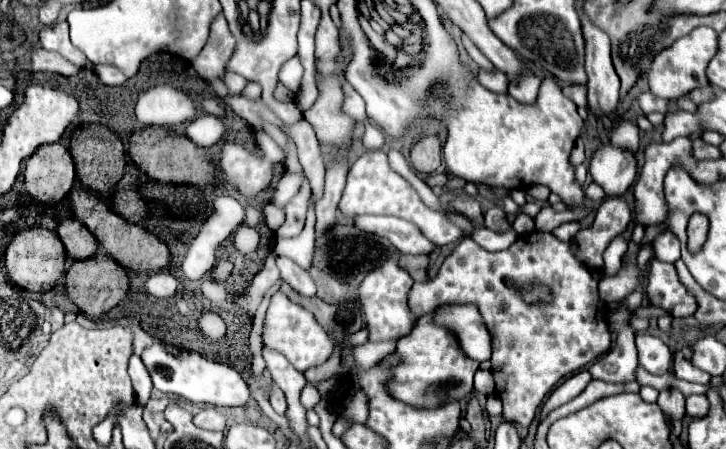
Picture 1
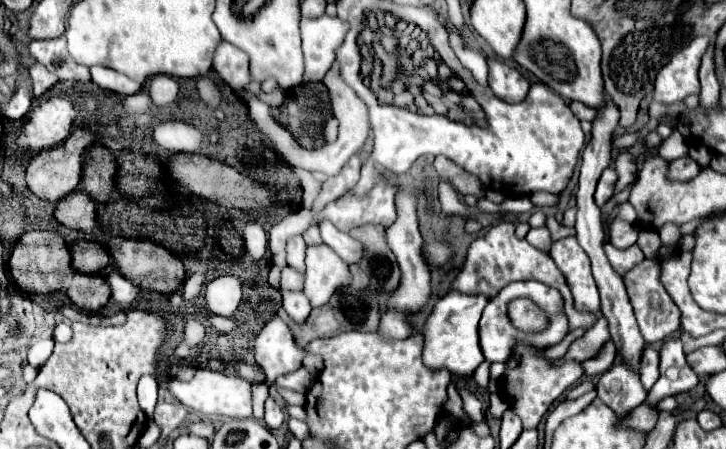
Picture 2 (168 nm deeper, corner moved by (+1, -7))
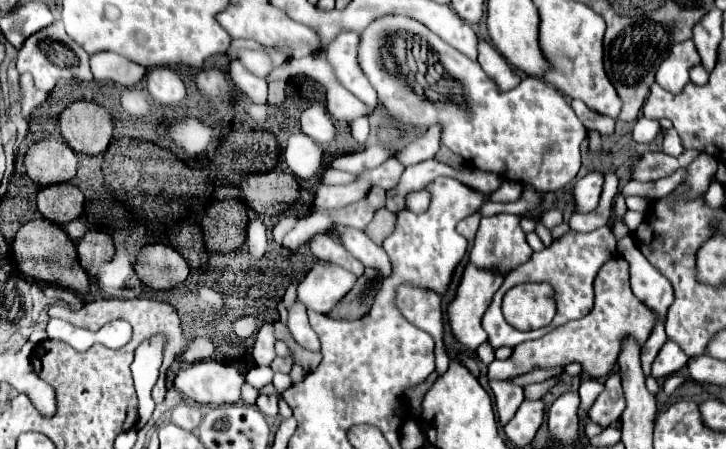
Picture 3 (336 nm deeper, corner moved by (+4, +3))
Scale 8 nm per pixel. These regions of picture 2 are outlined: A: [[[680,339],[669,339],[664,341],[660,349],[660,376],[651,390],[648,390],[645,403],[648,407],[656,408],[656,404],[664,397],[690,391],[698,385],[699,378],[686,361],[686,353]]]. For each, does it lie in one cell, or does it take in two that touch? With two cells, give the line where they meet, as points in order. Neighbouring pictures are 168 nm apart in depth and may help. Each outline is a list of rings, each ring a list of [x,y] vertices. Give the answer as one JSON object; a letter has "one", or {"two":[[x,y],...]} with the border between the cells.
{"A":"one"}

